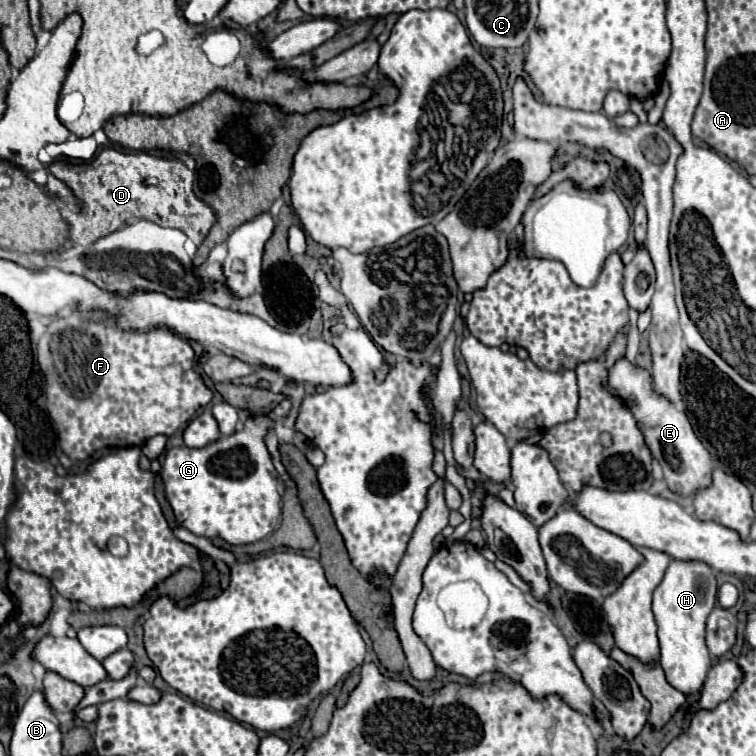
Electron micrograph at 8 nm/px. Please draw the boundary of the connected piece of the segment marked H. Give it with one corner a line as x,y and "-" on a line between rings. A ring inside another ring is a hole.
670,560
662,582
654,590
654,617
660,640
660,664
668,682
684,694
698,692
710,670
710,652
704,644
704,624
716,604
716,576
706,562

